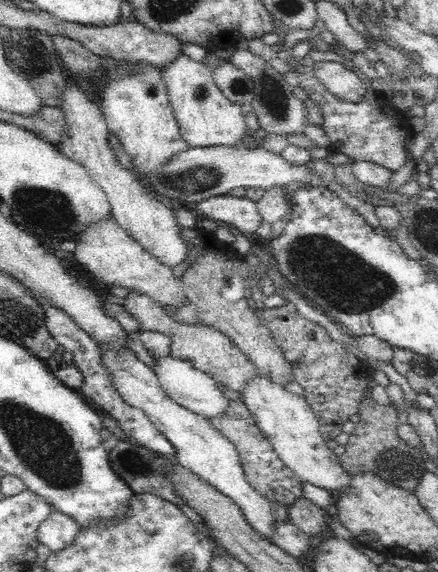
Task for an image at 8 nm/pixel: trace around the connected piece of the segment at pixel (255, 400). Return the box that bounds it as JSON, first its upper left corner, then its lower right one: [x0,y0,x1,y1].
[241,373,351,492]

